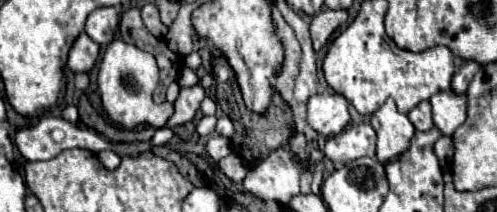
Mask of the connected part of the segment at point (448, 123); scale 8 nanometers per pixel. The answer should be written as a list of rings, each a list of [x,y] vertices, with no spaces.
[[[441,91],[431,97],[433,125],[441,135],[451,137],[453,131],[465,121],[465,95],[453,95],[451,91]]]

